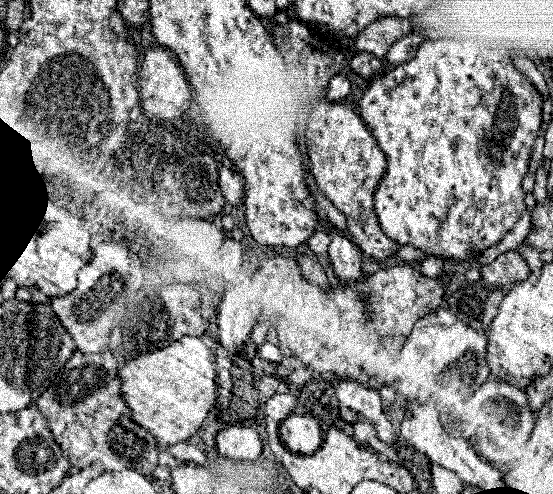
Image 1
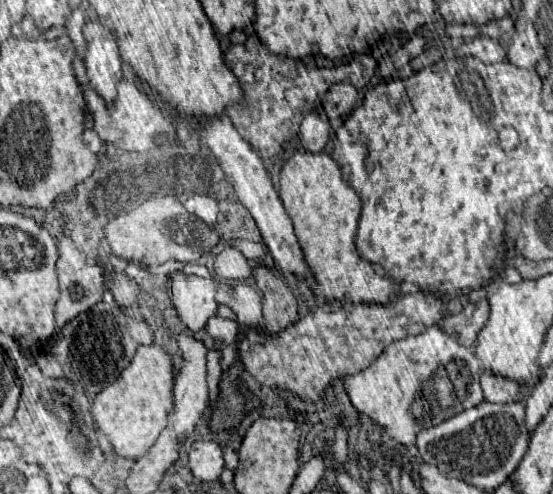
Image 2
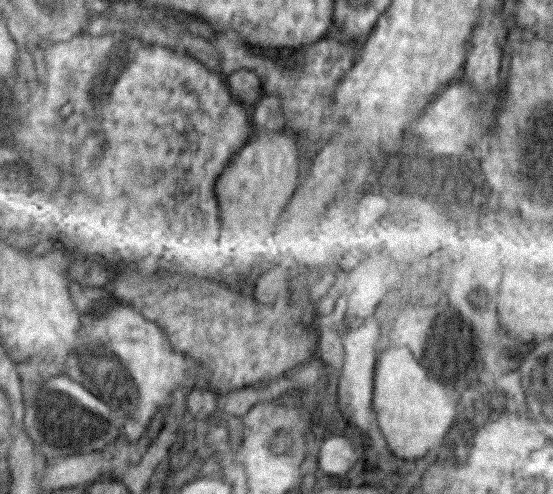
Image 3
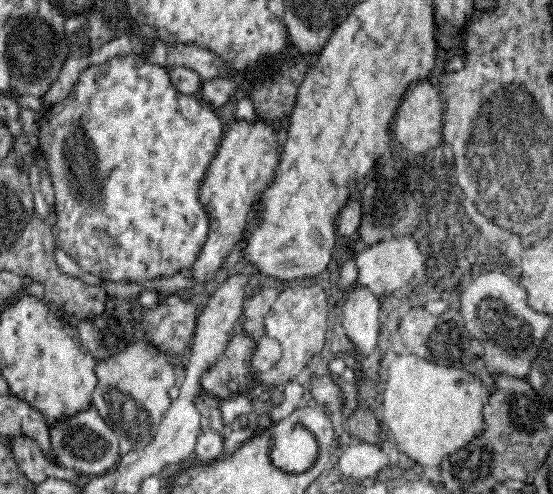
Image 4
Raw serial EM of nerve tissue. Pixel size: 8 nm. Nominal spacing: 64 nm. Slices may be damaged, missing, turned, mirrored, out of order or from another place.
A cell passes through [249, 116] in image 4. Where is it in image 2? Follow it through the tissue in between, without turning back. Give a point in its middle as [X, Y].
[315, 132]

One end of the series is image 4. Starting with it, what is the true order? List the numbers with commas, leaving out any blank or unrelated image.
4, 1, 3, 2

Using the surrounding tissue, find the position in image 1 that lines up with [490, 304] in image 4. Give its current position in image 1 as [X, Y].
[108, 284]

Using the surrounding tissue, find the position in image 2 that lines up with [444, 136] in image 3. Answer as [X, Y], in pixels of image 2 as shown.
[136, 134]

